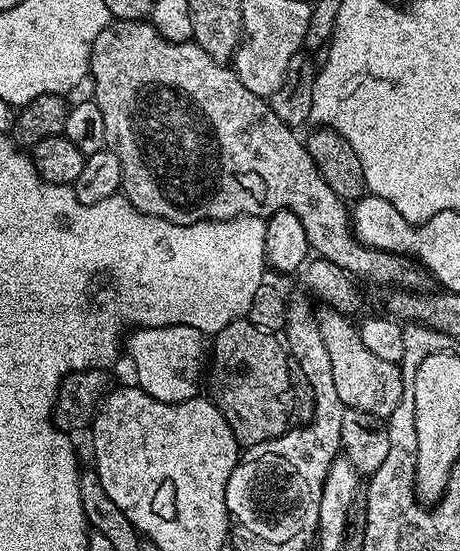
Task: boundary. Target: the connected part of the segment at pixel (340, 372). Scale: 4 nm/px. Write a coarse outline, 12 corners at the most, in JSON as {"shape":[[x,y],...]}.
{"shape":[[345,314],[320,321],[346,408],[392,417],[402,365],[363,346]]}

